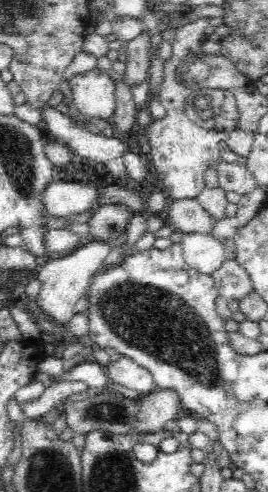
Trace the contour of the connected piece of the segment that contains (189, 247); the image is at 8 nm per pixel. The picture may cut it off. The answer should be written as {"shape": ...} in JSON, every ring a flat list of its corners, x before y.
{"shape":[[182,233,181,245,185,261,198,272,211,275,225,262,224,247,212,233]]}

